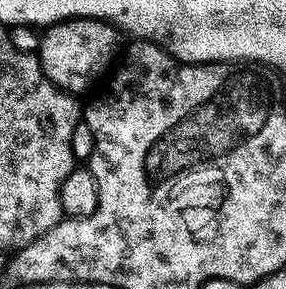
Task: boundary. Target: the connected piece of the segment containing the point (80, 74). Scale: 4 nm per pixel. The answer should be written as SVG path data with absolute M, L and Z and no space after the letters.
M80 16L76 20L51 24L43 32L46 33L42 36L42 49L36 52L38 61L42 64L42 72L47 80L64 92L79 94L88 91L98 79L101 81L107 75L108 69L115 63L114 51L118 48L120 32L109 20Z

